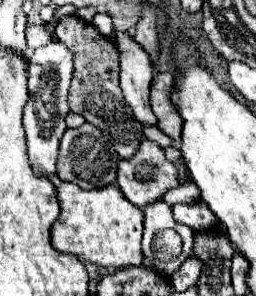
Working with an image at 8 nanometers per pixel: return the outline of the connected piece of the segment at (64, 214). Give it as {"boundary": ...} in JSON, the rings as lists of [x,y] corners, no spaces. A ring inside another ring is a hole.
{"boundary":[[[62,182],[58,186],[58,202],[60,202],[60,216],[52,224],[52,246],[62,254],[74,254],[84,262],[92,262],[104,268],[122,268],[130,264],[140,264],[144,260],[140,240],[142,240],[142,210],[136,208],[132,202],[126,200],[126,196],[120,192],[120,188],[104,186],[100,190],[82,190],[76,184]]]}

